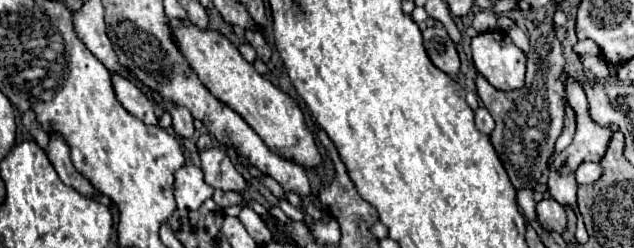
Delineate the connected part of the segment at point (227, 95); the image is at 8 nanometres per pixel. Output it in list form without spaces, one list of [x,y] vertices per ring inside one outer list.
[[[170,19],[168,27],[180,53],[186,57],[198,79],[208,87],[208,91],[222,103],[232,107],[258,135],[260,139],[278,155],[292,159],[304,167],[314,167],[320,163],[320,153],[310,129],[304,123],[304,115],[296,101],[274,87],[268,79],[258,75],[258,71],[240,55],[236,45],[212,29],[198,29],[188,19]]]

